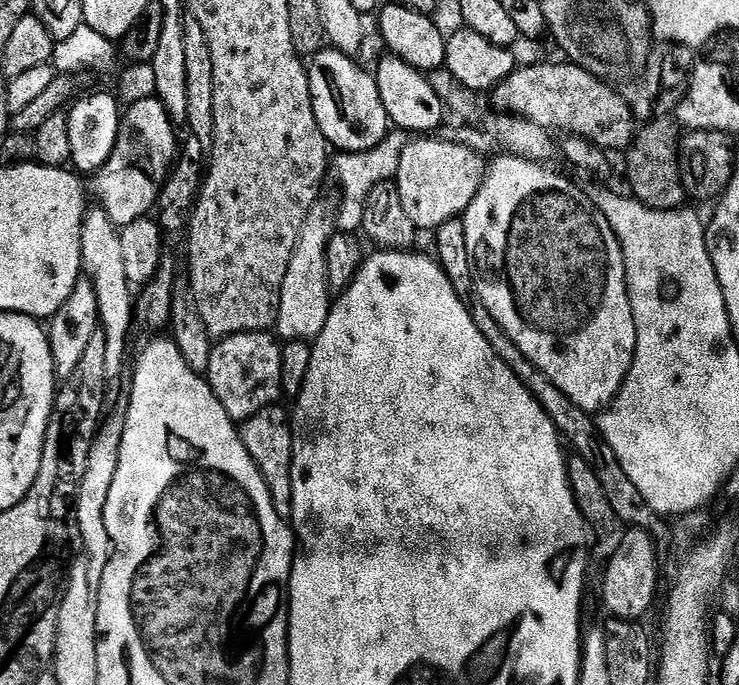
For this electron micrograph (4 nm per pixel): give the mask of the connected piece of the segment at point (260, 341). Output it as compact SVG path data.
M271 331L243 332L217 339L212 346L210 366L206 373L208 385L231 420L243 422L258 410L269 408L281 399L282 354L281 345Z

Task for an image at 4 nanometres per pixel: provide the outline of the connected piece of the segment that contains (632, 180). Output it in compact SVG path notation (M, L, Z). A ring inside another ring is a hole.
M657 116L655 120L647 121L637 131L632 139L632 144L626 150L628 156L628 184L632 187L631 195L648 208L657 208L663 212L670 212L677 208L685 207L686 197L684 187L680 181L678 170L678 150L680 149L680 138L682 129L672 116Z

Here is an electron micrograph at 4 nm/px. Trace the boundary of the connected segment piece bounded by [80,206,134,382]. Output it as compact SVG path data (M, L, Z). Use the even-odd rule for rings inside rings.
M103 206L89 207L84 214L80 238L80 263L86 279L94 286L98 300L99 331L106 338L106 374L115 382L124 372L124 355L128 352L128 334L134 329L134 288L128 283L122 263L120 228Z

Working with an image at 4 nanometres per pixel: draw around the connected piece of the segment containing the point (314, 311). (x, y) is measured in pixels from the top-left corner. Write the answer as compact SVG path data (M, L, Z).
M324 198L317 199L302 226L296 249L290 258L290 270L286 270L286 279L282 282L282 298L274 329L281 341L312 342L318 334L322 334L322 326L326 326L326 318L334 303L333 293L328 290L326 250L337 228L333 205L331 208Z

